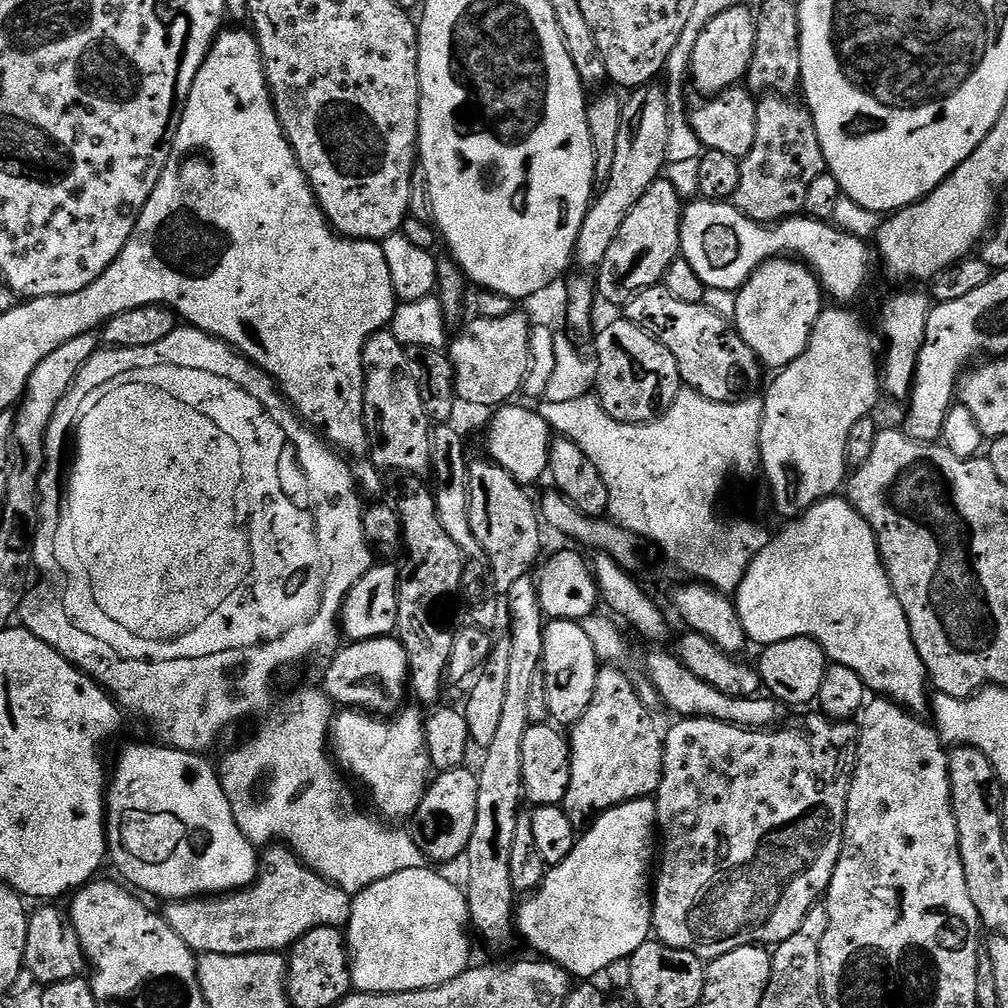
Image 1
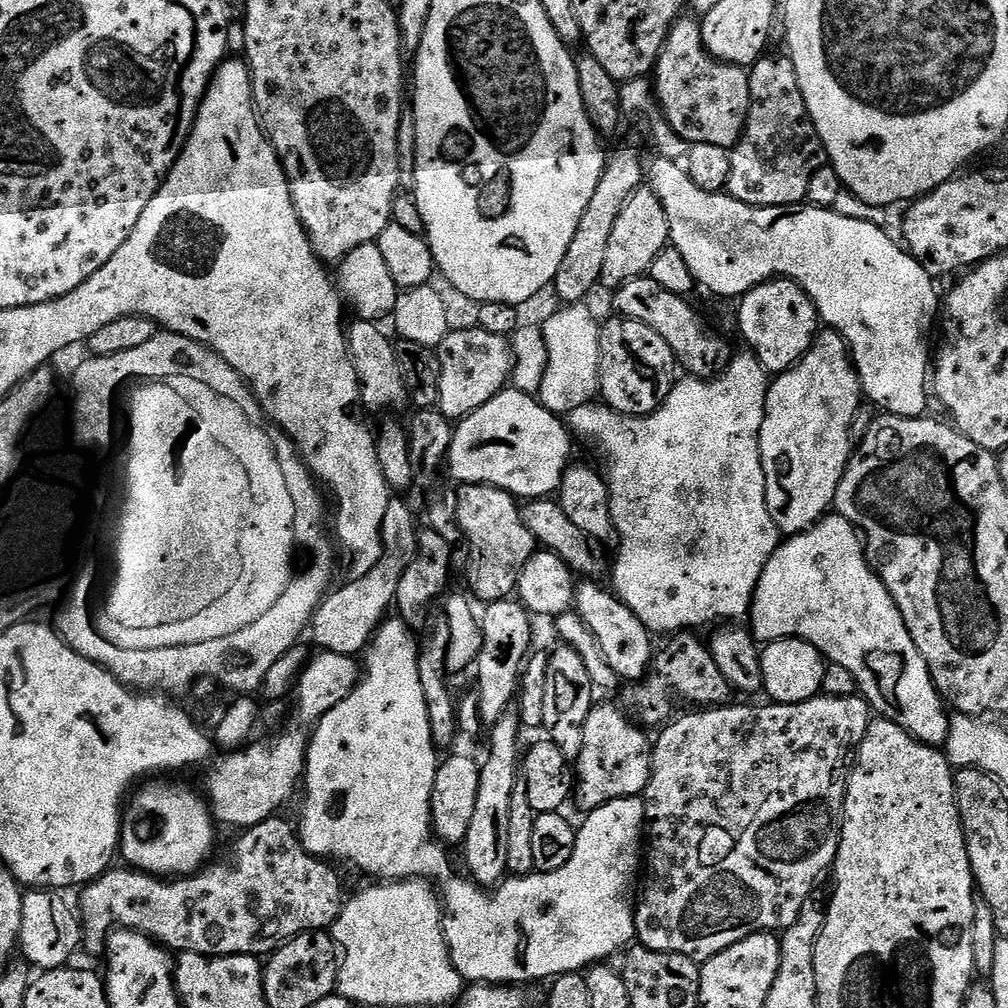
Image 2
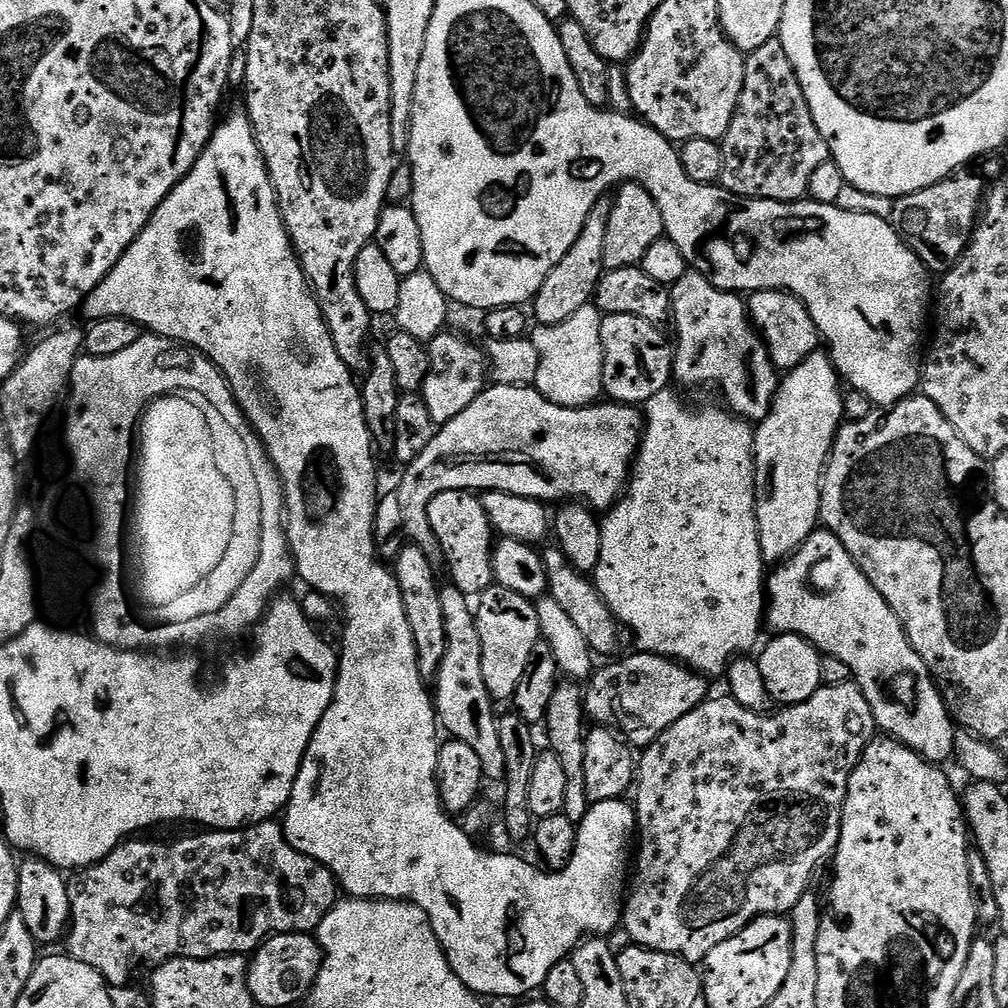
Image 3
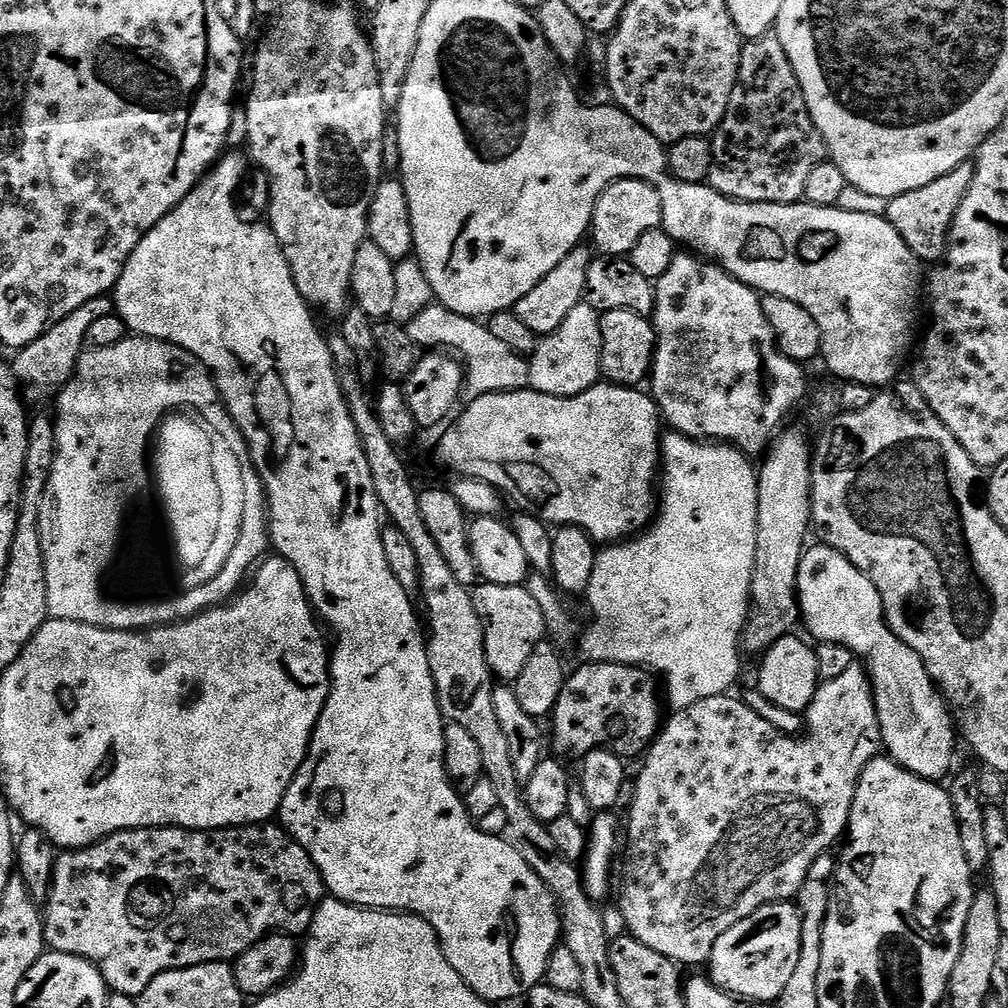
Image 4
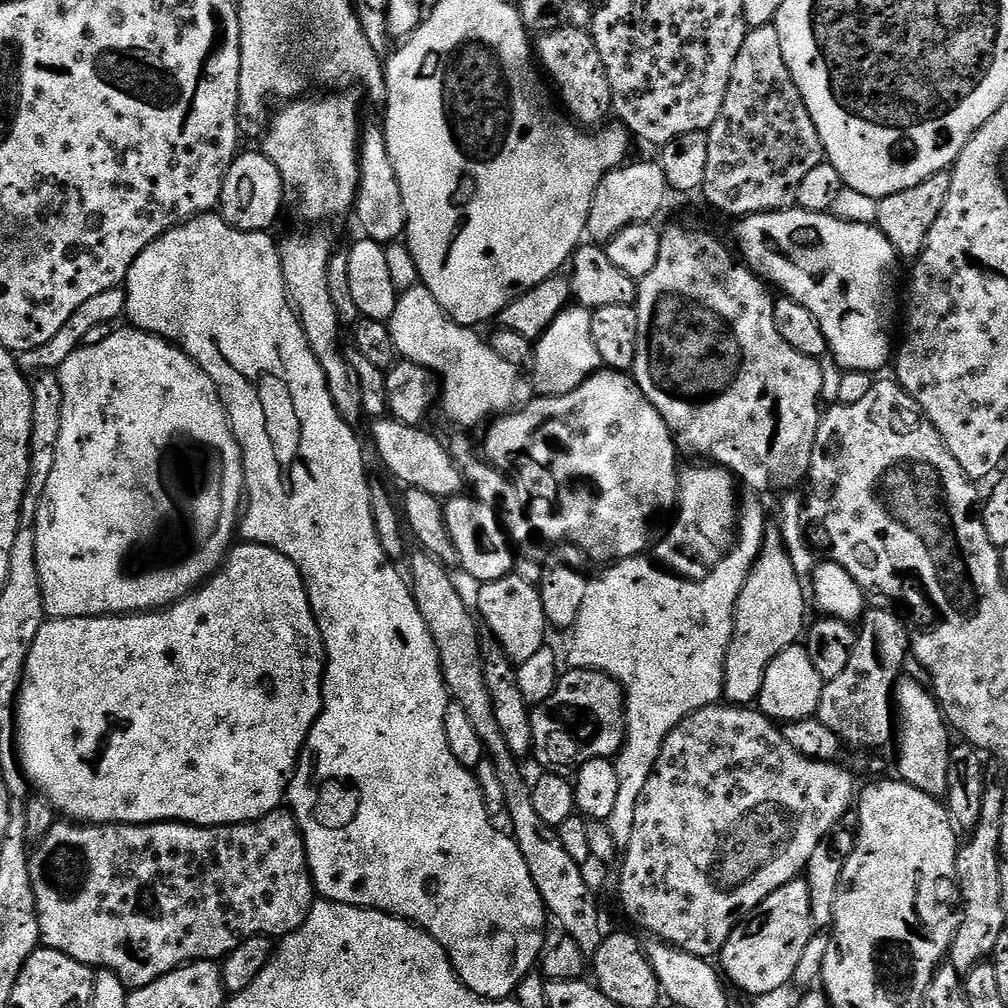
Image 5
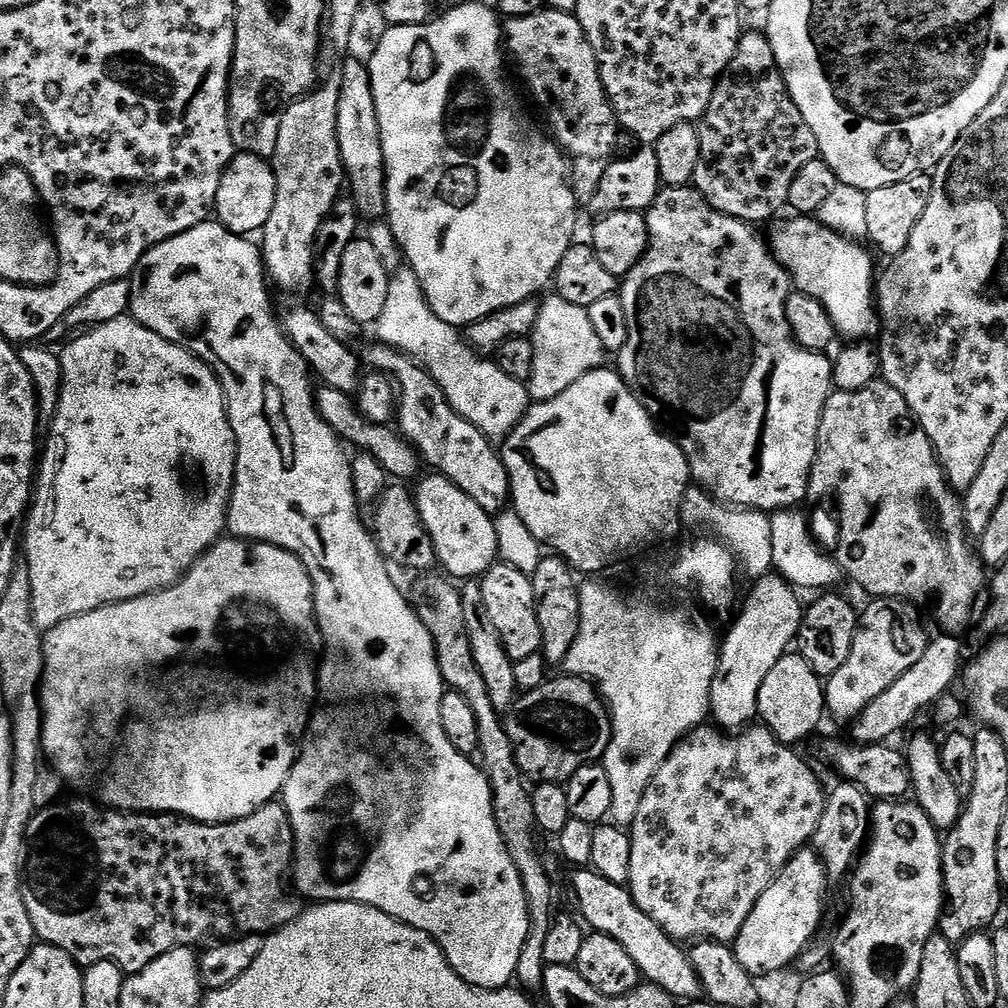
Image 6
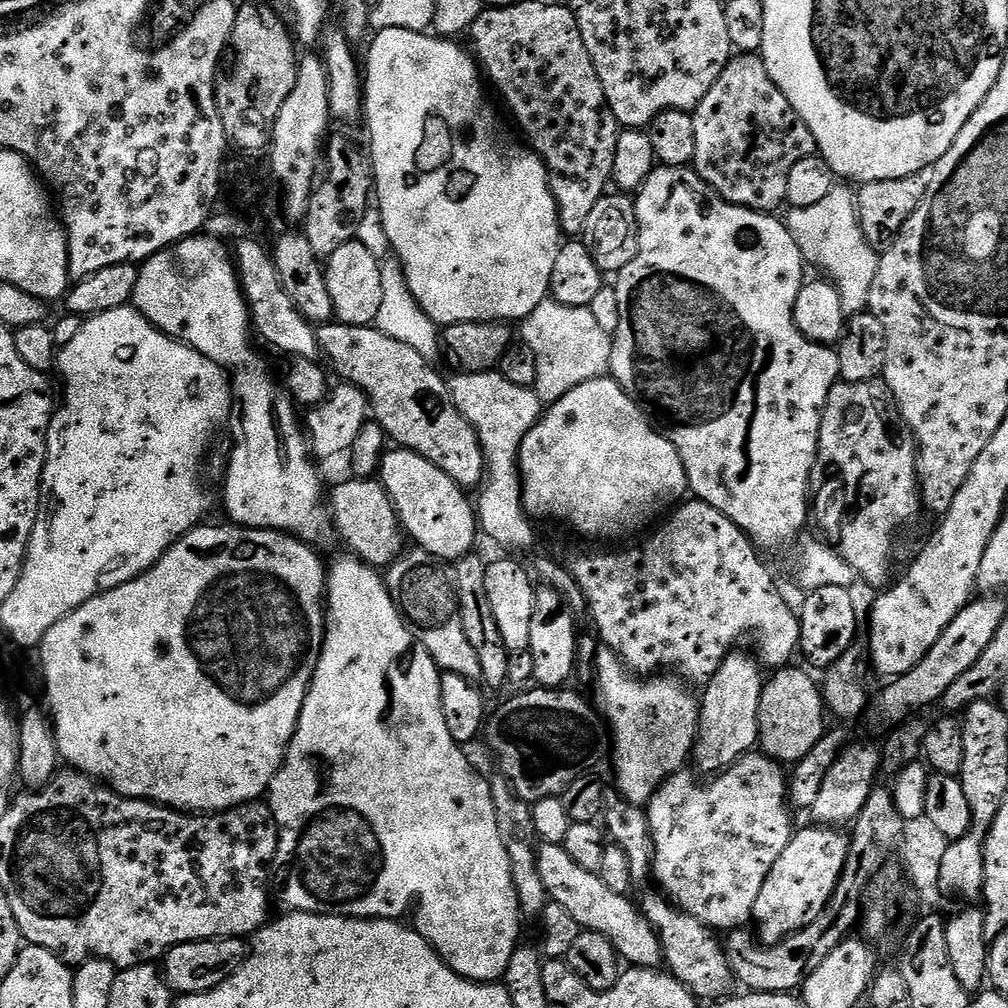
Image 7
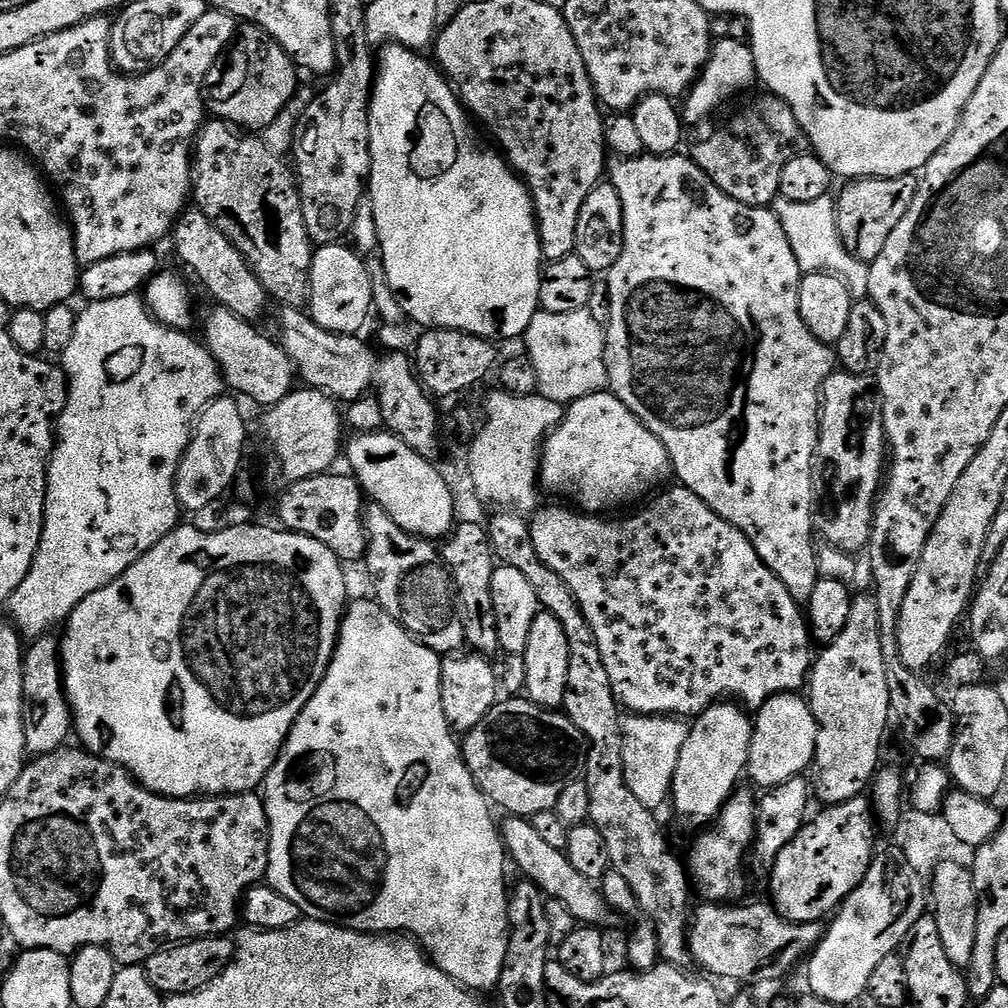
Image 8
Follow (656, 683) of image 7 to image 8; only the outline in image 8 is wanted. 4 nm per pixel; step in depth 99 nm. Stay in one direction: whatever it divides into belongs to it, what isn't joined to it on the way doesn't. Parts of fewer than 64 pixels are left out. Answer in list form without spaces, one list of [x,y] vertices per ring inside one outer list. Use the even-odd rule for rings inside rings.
[[[628,714],[624,722],[624,753],[622,762],[626,770],[626,786],[642,802],[642,806],[660,810],[669,803],[674,782],[674,770],[678,770],[678,754],[686,746],[689,725],[675,716],[637,716]]]

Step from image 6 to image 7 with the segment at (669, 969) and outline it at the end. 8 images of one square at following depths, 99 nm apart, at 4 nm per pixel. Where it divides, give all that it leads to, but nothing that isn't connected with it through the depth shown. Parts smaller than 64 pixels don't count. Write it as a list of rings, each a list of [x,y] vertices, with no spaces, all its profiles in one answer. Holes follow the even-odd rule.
[[[541,843],[536,849],[538,872],[542,874],[542,886],[546,886],[549,901],[563,906],[580,924],[581,929],[597,932],[606,937],[616,947],[621,961],[637,968],[656,968],[664,959],[658,934],[650,922],[640,913],[639,907],[632,904],[627,895],[615,893],[606,886],[599,872],[582,870],[564,847],[558,844]]]

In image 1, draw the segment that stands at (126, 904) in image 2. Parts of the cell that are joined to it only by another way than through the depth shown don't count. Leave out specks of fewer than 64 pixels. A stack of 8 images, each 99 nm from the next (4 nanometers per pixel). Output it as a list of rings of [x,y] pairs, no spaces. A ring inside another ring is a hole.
[[[276,842],[263,849],[260,856],[260,871],[256,873],[256,881],[249,888],[215,898],[178,900],[169,903],[165,908],[168,909],[163,909],[164,920],[174,930],[174,934],[178,934],[182,942],[186,942],[190,951],[197,954],[241,956],[251,952],[283,953],[315,928],[343,929],[352,913],[352,896],[338,885],[323,880],[314,870],[307,868],[292,853],[291,848]]]

